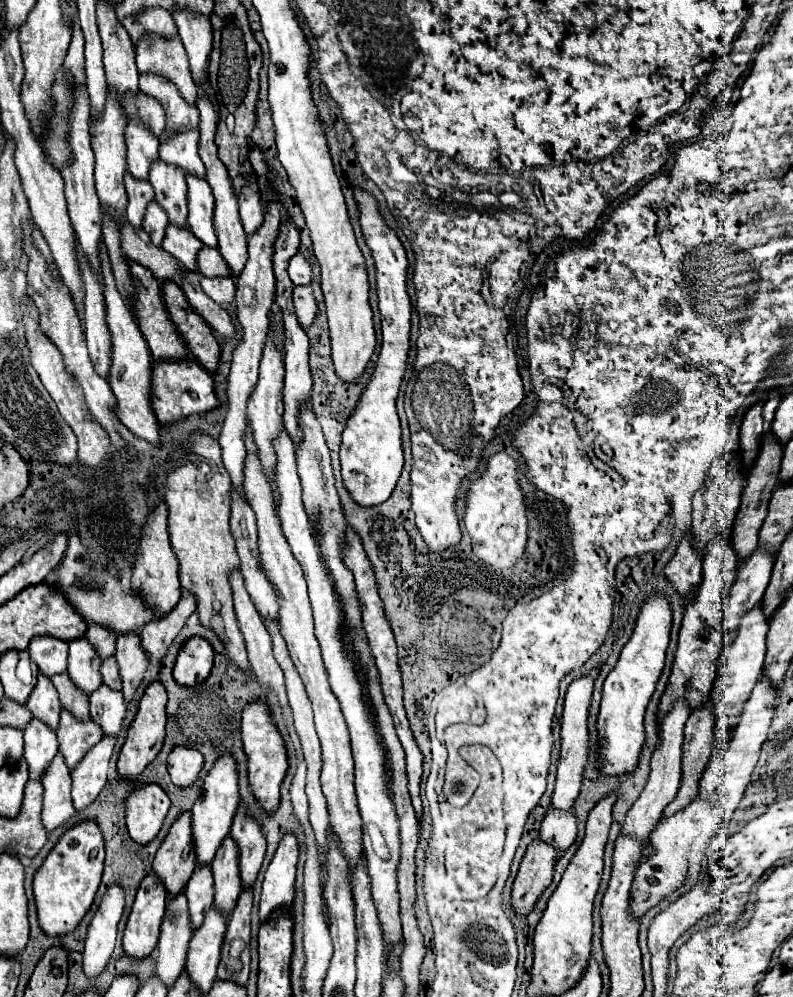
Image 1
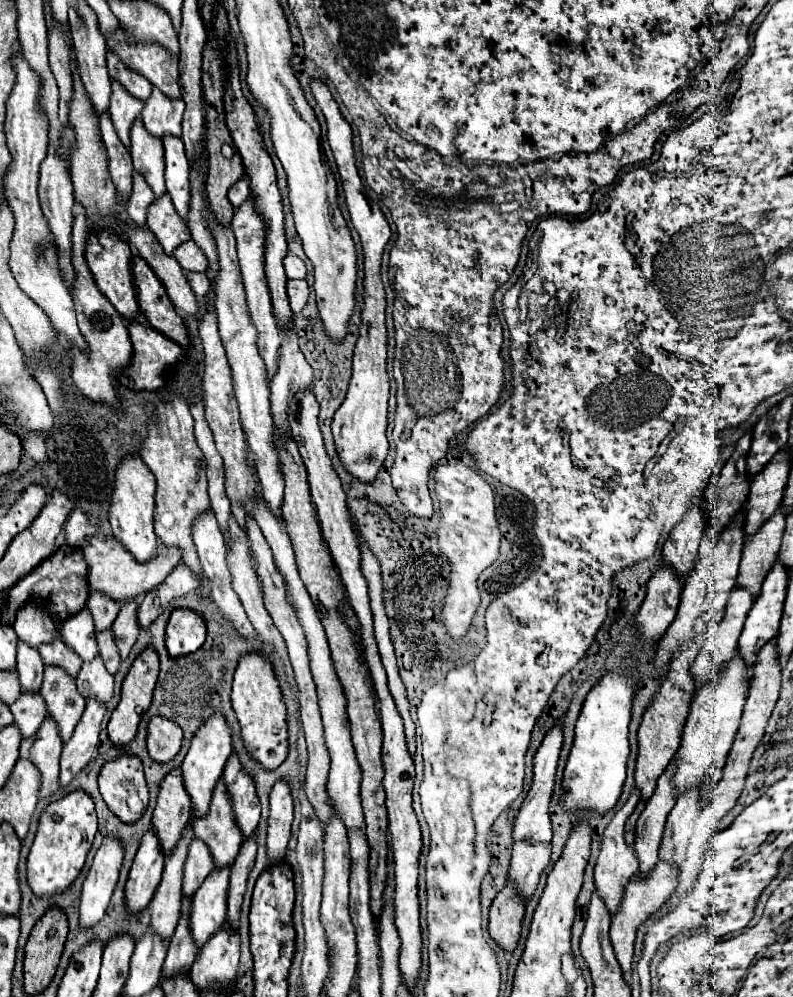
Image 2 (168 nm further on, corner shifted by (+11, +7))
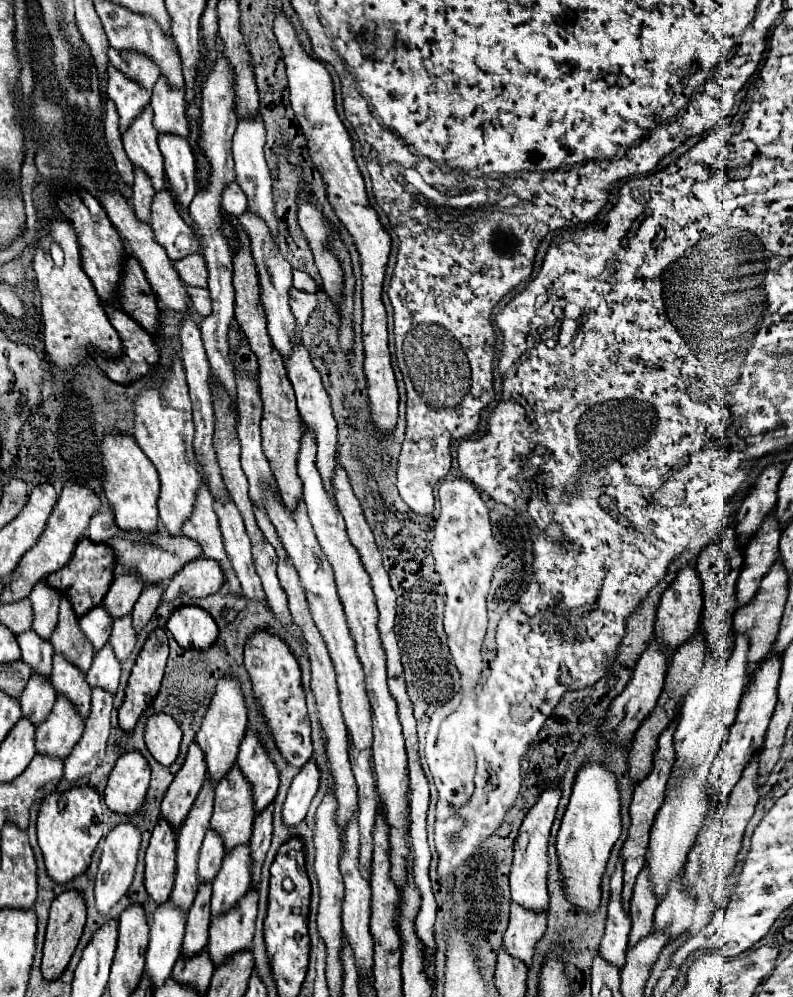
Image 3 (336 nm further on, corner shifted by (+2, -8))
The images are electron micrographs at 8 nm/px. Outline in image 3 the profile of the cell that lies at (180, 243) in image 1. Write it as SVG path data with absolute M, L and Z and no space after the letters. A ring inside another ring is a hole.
M168 190L156 192L152 202L150 226L154 230L156 242L166 248L168 258L172 262L198 252L198 238L194 230L178 214Z

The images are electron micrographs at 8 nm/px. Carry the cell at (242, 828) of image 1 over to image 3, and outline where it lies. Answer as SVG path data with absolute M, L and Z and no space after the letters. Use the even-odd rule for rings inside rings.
M248 730L242 744L240 744L240 754L236 760L240 772L252 786L252 796L254 796L254 810L262 812L278 792L278 770L274 764L268 760L264 754L258 738Z

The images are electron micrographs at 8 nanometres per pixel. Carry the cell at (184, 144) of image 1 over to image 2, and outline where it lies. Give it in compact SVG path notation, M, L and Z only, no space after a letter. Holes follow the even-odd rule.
M153 87L151 97L147 99L141 111L141 119L145 129L155 137L163 137L165 133L181 137L183 111L185 111L183 99L171 99L163 95L157 87Z

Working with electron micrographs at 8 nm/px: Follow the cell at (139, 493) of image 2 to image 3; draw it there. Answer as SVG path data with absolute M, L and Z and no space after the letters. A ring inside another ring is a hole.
M110 434L102 442L102 464L106 468L104 488L112 506L116 526L124 532L138 532L144 538L158 534L158 510L156 500L160 494L160 478L152 462L144 456L132 436Z

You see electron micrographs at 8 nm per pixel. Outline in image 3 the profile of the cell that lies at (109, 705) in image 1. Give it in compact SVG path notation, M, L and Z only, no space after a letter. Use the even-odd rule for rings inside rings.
M106 644L92 662L92 668L86 674L86 680L92 688L106 688L106 692L116 694L120 682L120 662L114 658L110 644Z

